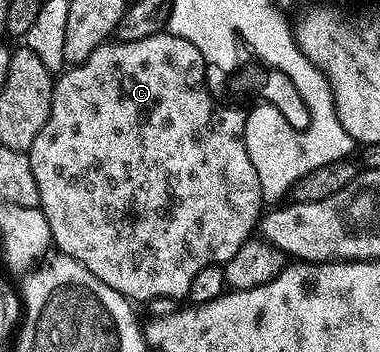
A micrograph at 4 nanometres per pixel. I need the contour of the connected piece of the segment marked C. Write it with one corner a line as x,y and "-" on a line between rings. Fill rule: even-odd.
158,33
145,37
144,40
128,43
102,43
93,53
89,53
84,63
68,66
54,80
51,116
49,121
45,121
41,133
37,133
37,141
33,141
30,151
26,152
33,169
33,181
37,181
39,207
45,221
49,221
52,244
62,254
85,265
85,269
89,269
93,277
109,285
109,289
117,289
117,293
139,305
146,305
149,300
157,298
186,300
197,273
201,273
201,269
206,267
227,263
229,257
233,257
233,253
237,253
237,249
241,249
241,245
252,238
254,231
251,230
254,227
256,230
265,211
261,181
257,181
257,169
253,169
253,161
249,161
249,153
243,140
247,116
235,107
218,107
214,97
207,92
203,75
205,76
205,62
201,53
179,36

